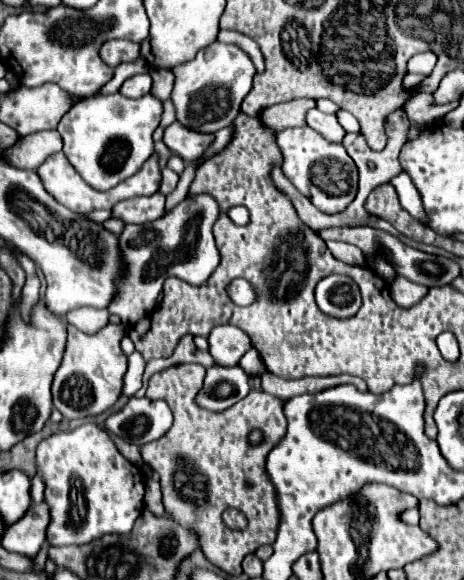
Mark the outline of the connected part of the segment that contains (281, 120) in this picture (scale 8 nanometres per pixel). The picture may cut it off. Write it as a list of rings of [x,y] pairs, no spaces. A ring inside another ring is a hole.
[[[308,98],[292,100],[286,104],[276,104],[276,106],[266,108],[260,114],[260,120],[264,122],[265,126],[270,126],[270,129],[277,135],[280,130],[284,130],[288,126],[304,126],[304,114],[312,106],[314,106],[314,100],[308,100]]]

